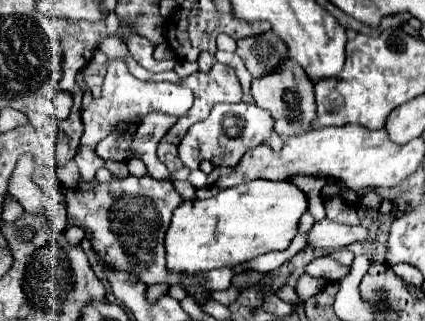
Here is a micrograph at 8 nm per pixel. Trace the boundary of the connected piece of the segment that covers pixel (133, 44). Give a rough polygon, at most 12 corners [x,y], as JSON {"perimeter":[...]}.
{"perimeter":[[127,38],[131,56],[149,72],[169,72],[177,60],[153,58],[147,38]]}

